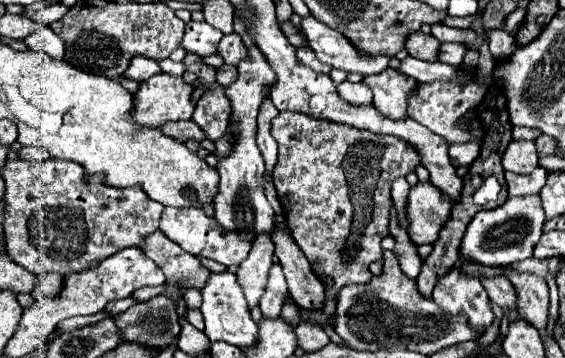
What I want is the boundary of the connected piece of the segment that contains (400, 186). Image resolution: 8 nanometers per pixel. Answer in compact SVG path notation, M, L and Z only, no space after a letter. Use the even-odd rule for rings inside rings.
M405 177L398 178L392 183L392 200L397 211L398 221L405 230L409 225L409 219L406 213L407 195L410 185Z

